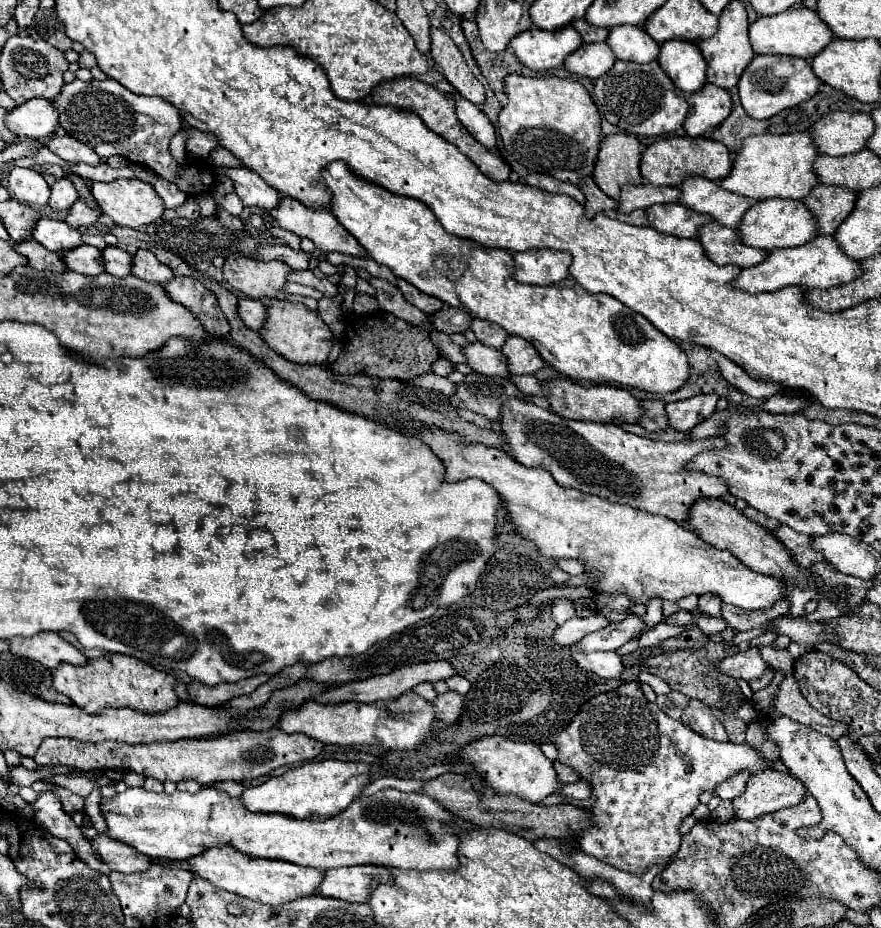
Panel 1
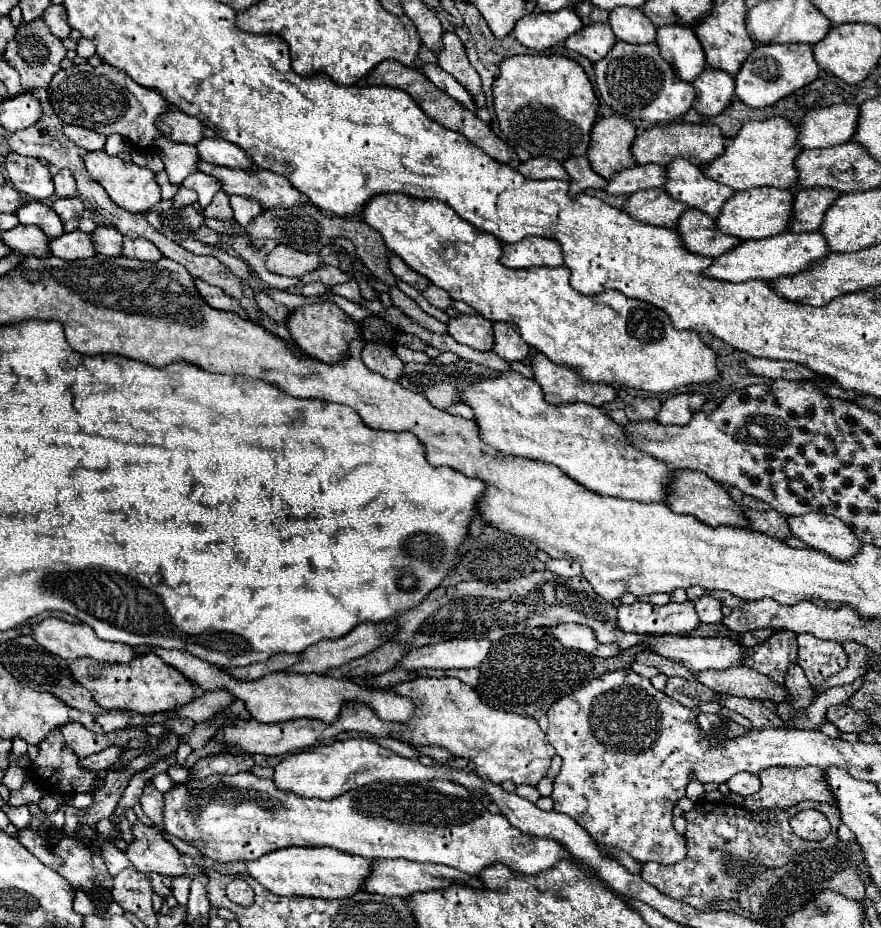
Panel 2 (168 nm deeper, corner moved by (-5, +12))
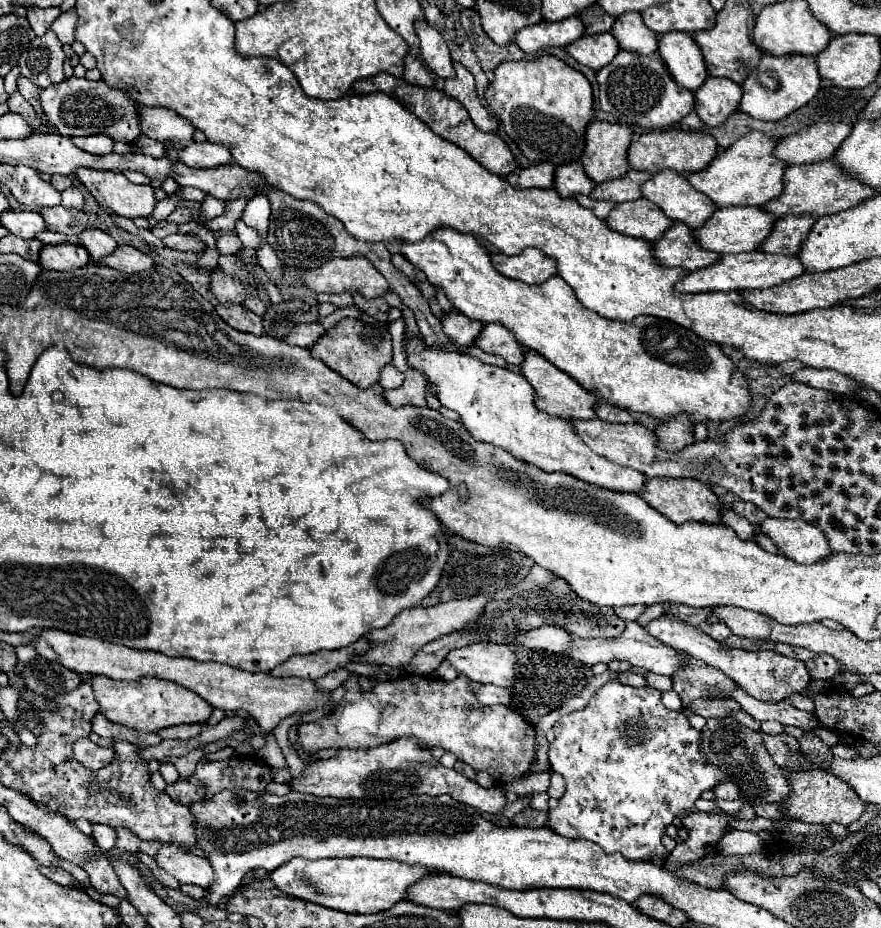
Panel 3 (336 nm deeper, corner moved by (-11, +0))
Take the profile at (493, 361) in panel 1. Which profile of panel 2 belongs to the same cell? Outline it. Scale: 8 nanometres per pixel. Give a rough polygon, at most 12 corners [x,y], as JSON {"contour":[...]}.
{"contour":[[449,318],[447,334],[459,344],[487,352],[493,346],[487,318]]}

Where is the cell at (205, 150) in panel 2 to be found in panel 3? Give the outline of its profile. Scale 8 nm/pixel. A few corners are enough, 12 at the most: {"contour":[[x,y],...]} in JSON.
{"contour":[[193,142],[181,162],[193,168],[227,166],[231,154],[221,144]]}

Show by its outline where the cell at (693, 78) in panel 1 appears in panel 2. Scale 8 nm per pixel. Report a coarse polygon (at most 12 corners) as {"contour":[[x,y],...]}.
{"contour":[[689,26],[657,28],[657,46],[693,82],[705,70],[701,42]]}

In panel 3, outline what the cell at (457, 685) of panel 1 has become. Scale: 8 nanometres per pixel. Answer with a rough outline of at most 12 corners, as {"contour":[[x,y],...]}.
{"contour":[[473,684],[469,688],[485,706],[511,706],[507,688]]}

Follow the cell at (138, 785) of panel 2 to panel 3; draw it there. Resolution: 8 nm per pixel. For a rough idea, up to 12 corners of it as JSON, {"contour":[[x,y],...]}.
{"contour":[[115,830],[115,848],[137,852],[141,840],[129,830]]}

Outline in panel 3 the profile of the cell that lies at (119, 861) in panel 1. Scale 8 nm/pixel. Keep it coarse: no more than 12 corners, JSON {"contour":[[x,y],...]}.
{"contour":[[161,846],[155,862],[181,884],[209,888],[213,868],[203,856]]}

